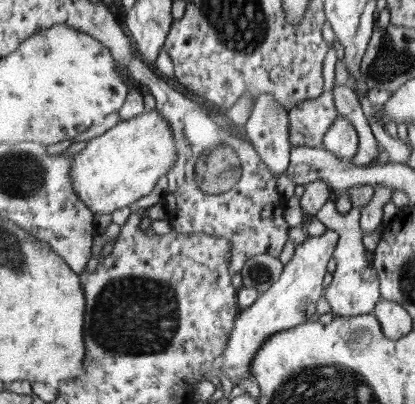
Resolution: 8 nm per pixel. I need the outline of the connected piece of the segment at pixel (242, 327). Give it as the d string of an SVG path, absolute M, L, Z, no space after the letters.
M328 230L320 237L308 237L300 245L289 263L283 265L280 279L276 280L268 290L259 294L259 299L250 307L240 312L239 321L235 324L228 336L224 355L220 357L220 371L228 375L232 385L251 375L251 365L255 356L268 339L274 334L289 328L297 327L310 321L311 315L316 312L318 299L322 296L324 277L326 277L327 264L333 257L338 245L337 233Z

